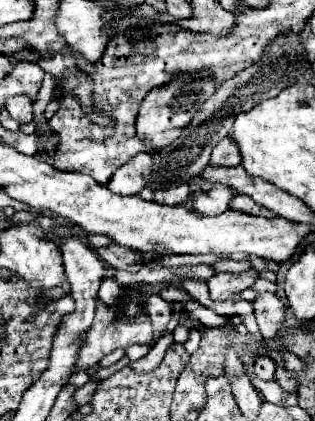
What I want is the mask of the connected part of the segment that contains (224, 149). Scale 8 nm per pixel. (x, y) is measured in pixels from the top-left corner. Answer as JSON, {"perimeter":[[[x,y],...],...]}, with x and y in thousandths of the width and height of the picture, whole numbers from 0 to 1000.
{"perimeter":[[[727,325],[702,330],[676,349],[670,392],[714,392],[714,397],[765,392],[765,359],[752,359],[752,340],[740,340],[740,330],[727,330]]]}

